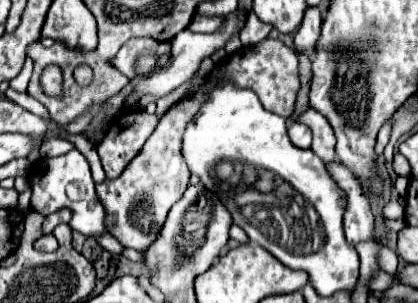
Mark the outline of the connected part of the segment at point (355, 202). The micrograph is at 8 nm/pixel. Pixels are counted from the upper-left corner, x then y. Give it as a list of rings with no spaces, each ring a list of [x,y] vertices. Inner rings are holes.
[[[338,160],[328,164],[328,172],[338,182],[338,186],[342,190],[346,190],[346,194],[348,194],[348,208],[344,214],[344,230],[346,230],[348,244],[356,246],[360,242],[376,240],[374,216],[370,212],[370,202],[364,196],[356,176],[352,176],[348,172],[348,168],[342,168],[342,164]]]

